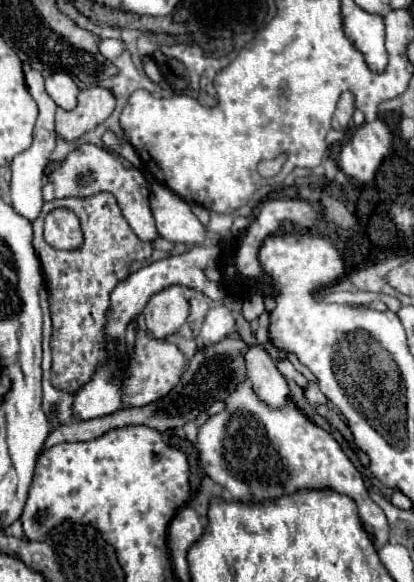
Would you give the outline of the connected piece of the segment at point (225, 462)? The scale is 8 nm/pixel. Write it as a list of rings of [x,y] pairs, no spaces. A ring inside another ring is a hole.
[[[244,379],[224,403],[226,407],[222,413],[212,415],[202,427],[198,427],[196,449],[206,475],[226,487],[234,499],[260,501],[294,493],[304,487],[330,487],[356,501],[362,525],[378,549],[388,541],[390,529],[386,515],[370,499],[358,469],[334,437],[312,423],[292,399],[288,399],[284,407],[272,409],[256,397],[250,379]]]

